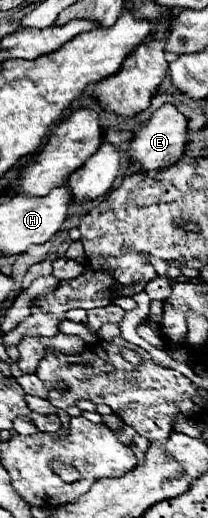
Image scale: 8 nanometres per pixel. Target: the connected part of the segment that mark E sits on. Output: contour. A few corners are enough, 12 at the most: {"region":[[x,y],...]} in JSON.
{"region":[[173,103],[153,113],[129,145],[153,177],[183,157],[187,117]]}

